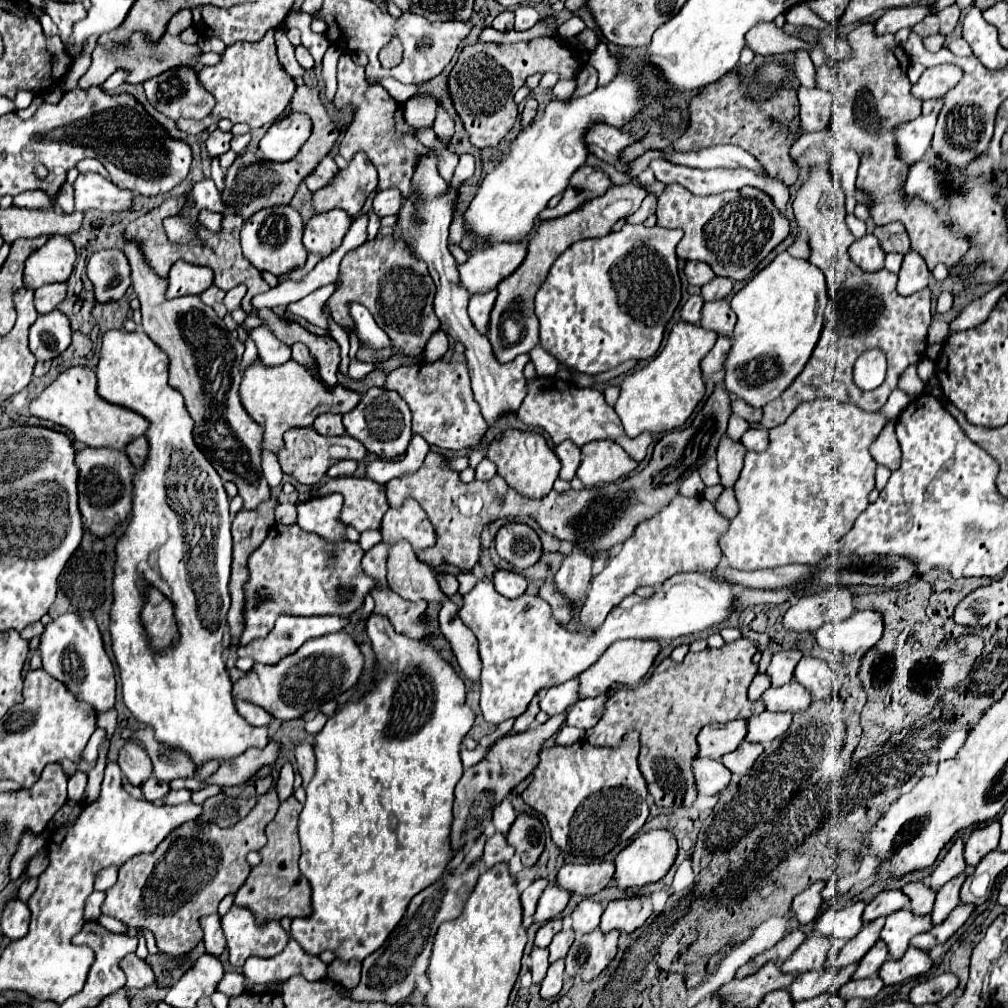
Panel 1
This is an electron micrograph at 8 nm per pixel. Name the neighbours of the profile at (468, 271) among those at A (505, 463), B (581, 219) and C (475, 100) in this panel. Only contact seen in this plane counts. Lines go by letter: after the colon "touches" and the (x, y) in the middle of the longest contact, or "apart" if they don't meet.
A: apart
B: touches (517, 267)
C: apart

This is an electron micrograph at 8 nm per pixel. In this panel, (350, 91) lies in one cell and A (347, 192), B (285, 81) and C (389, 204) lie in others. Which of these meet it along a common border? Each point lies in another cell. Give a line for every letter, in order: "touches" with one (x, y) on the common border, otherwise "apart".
A: touches (371, 162)
B: apart
C: touches (396, 187)

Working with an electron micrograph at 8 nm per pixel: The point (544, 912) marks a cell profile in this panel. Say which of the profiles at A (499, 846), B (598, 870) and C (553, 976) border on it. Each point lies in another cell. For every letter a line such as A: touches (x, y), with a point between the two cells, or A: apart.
A: apart
B: touches (562, 888)
C: apart

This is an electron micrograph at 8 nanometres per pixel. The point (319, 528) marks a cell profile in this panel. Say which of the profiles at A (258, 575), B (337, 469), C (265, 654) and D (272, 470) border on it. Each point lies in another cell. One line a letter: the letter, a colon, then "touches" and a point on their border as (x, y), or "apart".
A: touches (319, 535)
B: apart
C: apart
D: apart

